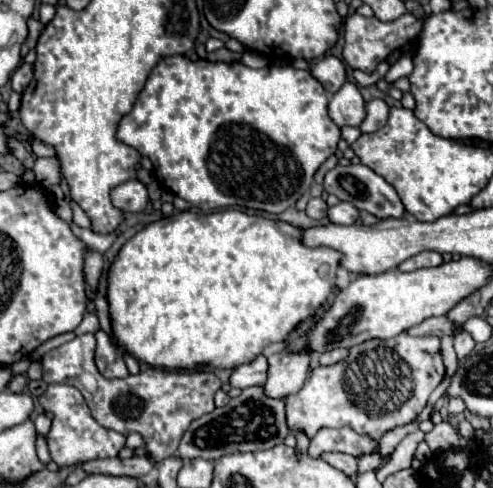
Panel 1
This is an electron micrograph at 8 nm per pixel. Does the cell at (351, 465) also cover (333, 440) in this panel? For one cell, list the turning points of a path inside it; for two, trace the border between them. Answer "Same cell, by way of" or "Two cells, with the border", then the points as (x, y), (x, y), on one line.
Two cells, with the border (320, 458), (321, 454), (324, 454), (325, 452), (344, 452), (345, 454), (350, 454), (351, 456), (358, 457)

